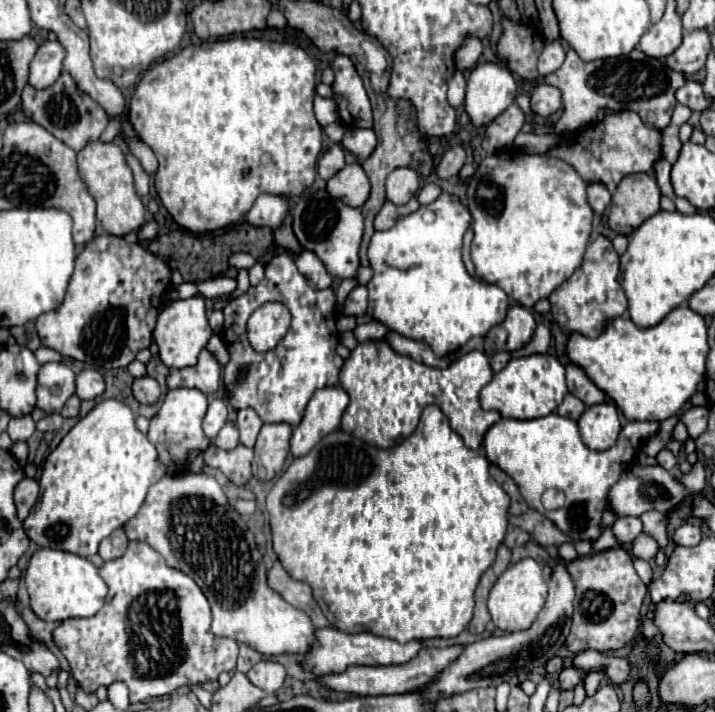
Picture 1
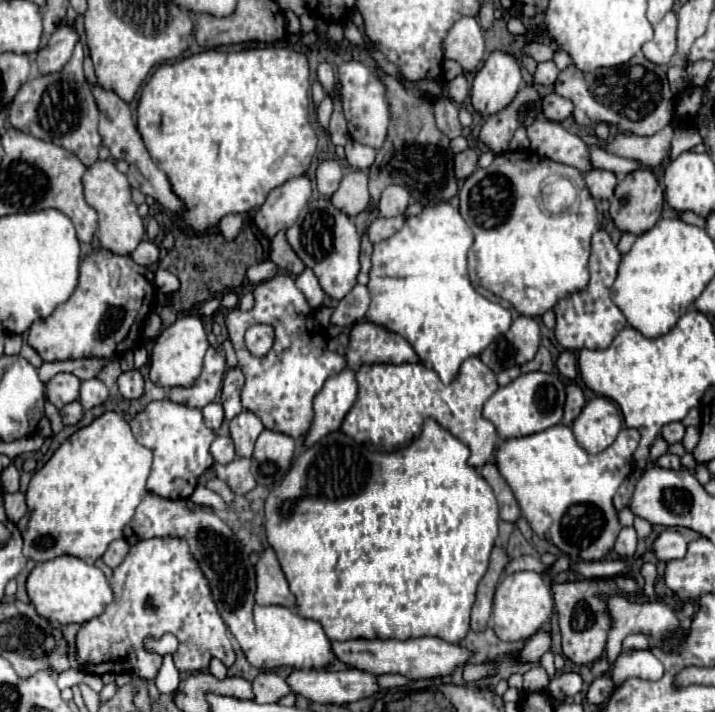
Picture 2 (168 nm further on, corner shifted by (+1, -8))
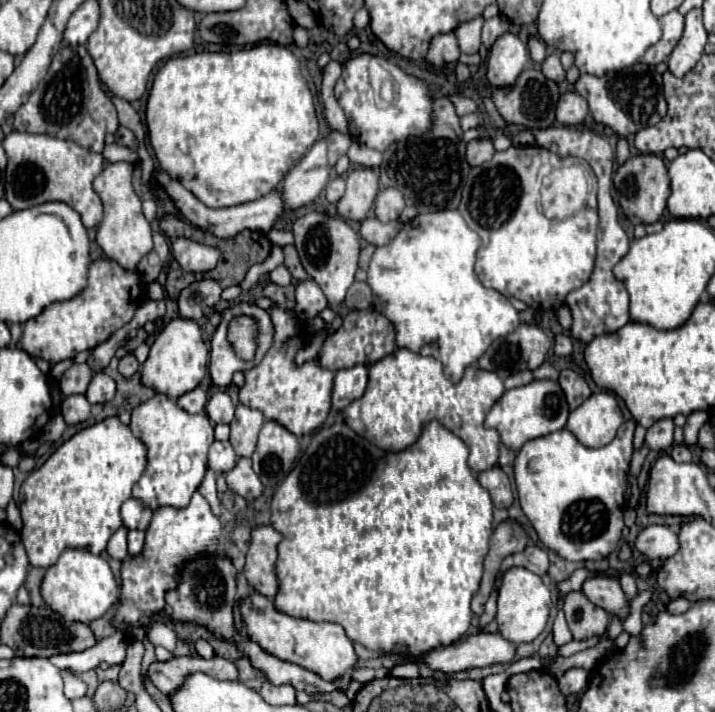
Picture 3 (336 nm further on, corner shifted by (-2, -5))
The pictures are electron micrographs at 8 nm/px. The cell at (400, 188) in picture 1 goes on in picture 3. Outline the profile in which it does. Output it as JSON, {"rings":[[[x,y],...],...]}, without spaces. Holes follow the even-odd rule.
{"rings":[[[387,187],[375,199],[375,217],[381,223],[397,221],[401,211],[403,211],[403,207],[405,207],[405,199],[403,199],[401,191],[393,189],[393,187]]]}

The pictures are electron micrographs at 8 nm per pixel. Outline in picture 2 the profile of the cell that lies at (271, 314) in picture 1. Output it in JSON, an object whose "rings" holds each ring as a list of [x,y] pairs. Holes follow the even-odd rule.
{"rings":[[[254,324],[246,332],[246,346],[250,354],[264,356],[272,350],[274,344],[274,328],[268,324]]]}

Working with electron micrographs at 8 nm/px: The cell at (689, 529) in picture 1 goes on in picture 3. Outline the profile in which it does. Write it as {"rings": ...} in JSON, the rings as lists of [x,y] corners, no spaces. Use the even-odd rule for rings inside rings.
{"rings":[[[649,525],[635,539],[635,549],[647,559],[667,559],[677,553],[677,547],[677,535],[665,525]]]}

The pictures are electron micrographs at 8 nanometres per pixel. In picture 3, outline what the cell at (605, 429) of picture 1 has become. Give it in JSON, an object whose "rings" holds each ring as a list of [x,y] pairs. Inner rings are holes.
{"rings":[[[601,391],[593,393],[575,411],[571,411],[567,429],[585,447],[603,447],[613,441],[621,423],[623,415],[615,395]]]}

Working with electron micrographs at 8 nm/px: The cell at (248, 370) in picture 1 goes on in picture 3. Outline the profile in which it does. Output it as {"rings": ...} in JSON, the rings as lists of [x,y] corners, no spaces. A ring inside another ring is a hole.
{"rings":[[[269,285],[265,287],[263,295],[275,301],[275,307],[269,309],[269,315],[273,315],[273,325],[275,325],[275,343],[267,351],[263,361],[257,367],[253,367],[253,371],[245,373],[245,385],[239,391],[239,401],[251,409],[259,409],[267,419],[281,423],[293,435],[303,437],[313,433],[325,423],[331,411],[331,391],[335,373],[323,369],[317,361],[307,361],[303,365],[293,363],[295,353],[299,351],[299,347],[305,345],[305,337],[295,339],[297,323],[289,313],[285,313],[287,309],[295,307],[295,287]]]}

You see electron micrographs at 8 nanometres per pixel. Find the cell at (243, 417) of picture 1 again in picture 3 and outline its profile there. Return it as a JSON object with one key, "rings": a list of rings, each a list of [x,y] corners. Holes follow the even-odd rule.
{"rings":[[[237,405],[235,419],[231,421],[231,445],[239,457],[251,457],[255,451],[257,435],[263,425],[263,415],[257,409]]]}

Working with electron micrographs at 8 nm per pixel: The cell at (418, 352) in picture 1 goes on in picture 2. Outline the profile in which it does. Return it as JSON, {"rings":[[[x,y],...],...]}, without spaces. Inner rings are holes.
{"rings":[[[358,322],[350,332],[346,362],[358,370],[362,364],[416,364],[420,358],[402,336],[372,322]]]}

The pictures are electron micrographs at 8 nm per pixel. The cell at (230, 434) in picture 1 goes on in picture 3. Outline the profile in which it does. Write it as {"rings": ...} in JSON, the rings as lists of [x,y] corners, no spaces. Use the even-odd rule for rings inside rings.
{"rings":[[[215,441],[209,447],[207,467],[213,469],[215,473],[227,473],[227,471],[231,471],[235,467],[235,463],[237,463],[237,455],[235,455],[229,441]]]}

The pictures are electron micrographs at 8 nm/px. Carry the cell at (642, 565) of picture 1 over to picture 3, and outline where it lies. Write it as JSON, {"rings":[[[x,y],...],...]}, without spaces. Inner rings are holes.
{"rings":[[[492,591],[490,598],[485,604],[484,613],[479,618],[479,628],[485,628],[494,618],[497,611],[498,591]]]}

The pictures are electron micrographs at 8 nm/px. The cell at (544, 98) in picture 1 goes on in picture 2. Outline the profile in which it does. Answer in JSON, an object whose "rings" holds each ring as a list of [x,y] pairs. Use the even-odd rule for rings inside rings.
{"rings":[[[548,94],[542,100],[542,114],[552,120],[552,122],[562,122],[564,118],[568,118],[572,114],[572,102],[568,98],[562,98],[558,94]]]}

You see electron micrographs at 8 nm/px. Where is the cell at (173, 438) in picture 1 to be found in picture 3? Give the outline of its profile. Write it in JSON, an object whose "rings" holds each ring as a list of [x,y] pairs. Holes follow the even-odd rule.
{"rings":[[[157,393],[131,411],[129,427],[147,447],[147,467],[133,487],[133,497],[153,511],[167,505],[187,507],[207,471],[207,449],[215,441],[211,419],[205,413],[189,415],[173,399]]]}

